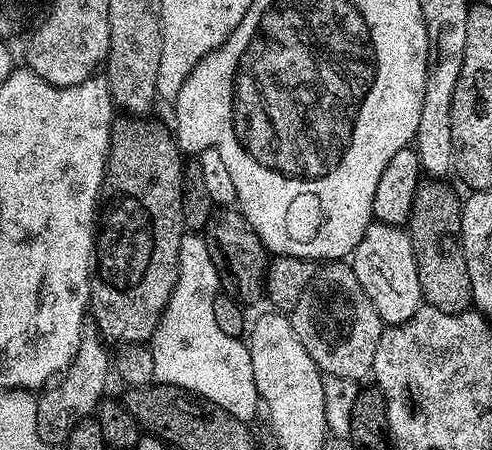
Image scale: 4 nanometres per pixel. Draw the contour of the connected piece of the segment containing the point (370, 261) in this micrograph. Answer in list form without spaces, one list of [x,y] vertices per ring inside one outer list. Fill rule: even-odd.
[[[377,220],[371,221],[364,236],[360,236],[360,244],[356,244],[352,265],[356,280],[360,280],[360,288],[364,288],[368,300],[372,300],[372,308],[387,327],[406,322],[417,312],[419,306],[423,305],[412,240],[403,227],[389,226]]]

